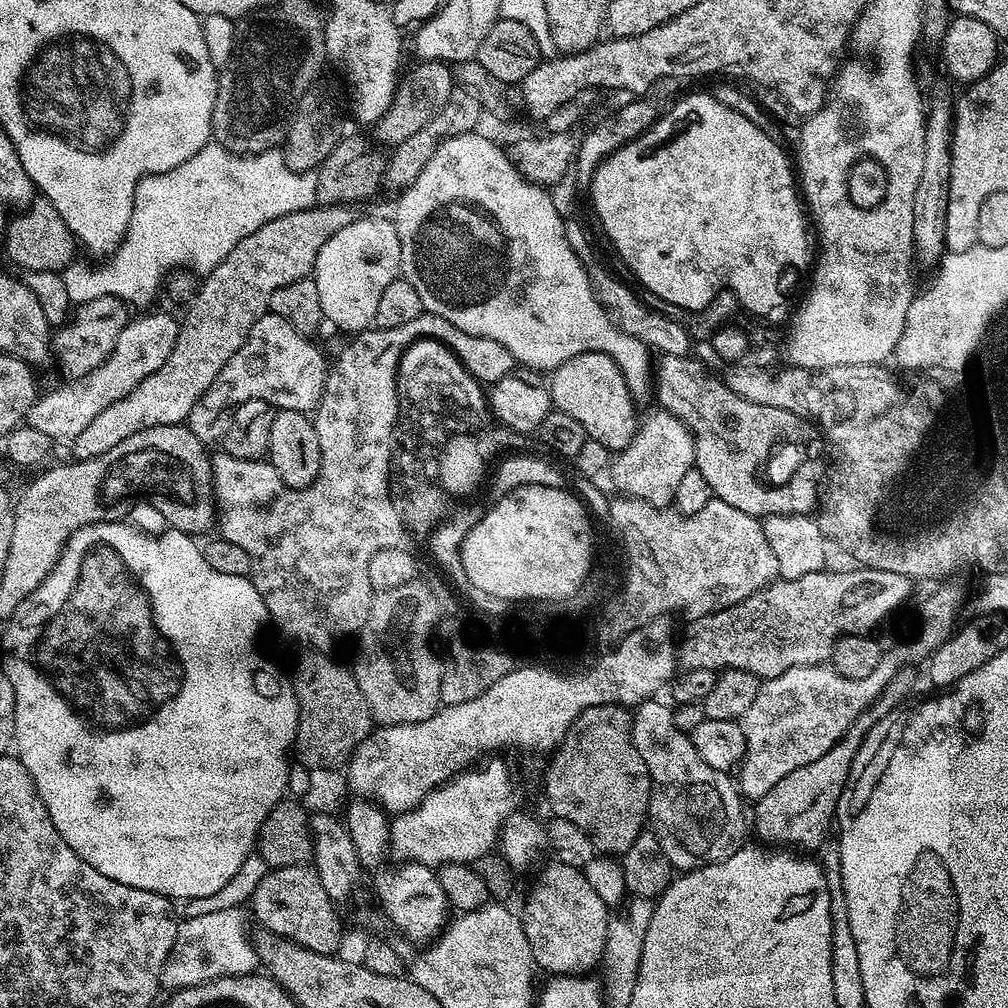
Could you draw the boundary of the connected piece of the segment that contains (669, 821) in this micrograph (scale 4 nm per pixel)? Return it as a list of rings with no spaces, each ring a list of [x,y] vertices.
[[[657,699],[646,700],[641,704],[635,705],[632,712],[632,745],[638,750],[638,754],[642,758],[642,762],[646,762],[646,770],[649,778],[652,779],[652,803],[650,805],[651,815],[654,817],[654,831],[661,844],[661,849],[666,858],[672,864],[673,869],[676,870],[691,870],[694,868],[701,868],[703,864],[717,864],[720,860],[730,858],[730,854],[734,854],[739,848],[745,847],[746,840],[744,840],[744,816],[740,813],[741,801],[735,795],[731,796],[726,789],[720,788],[720,780],[722,780],[721,773],[716,772],[710,766],[706,766],[706,762],[702,762],[702,758],[698,754],[698,750],[694,750],[692,745],[692,737],[689,733],[683,732],[675,725],[675,718],[673,716],[673,709],[658,702]]]

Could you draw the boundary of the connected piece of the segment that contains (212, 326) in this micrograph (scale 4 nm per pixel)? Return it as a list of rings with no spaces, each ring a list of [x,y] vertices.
[[[316,206],[266,222],[266,226],[242,238],[220,265],[203,277],[187,305],[188,313],[179,321],[174,350],[164,365],[134,386],[130,394],[102,410],[82,434],[70,441],[73,461],[98,458],[138,430],[187,421],[200,395],[240,349],[254,322],[269,311],[272,293],[290,282],[305,279],[313,271],[322,246],[334,237],[334,233],[328,234],[328,222],[314,222],[312,214],[316,214]]]

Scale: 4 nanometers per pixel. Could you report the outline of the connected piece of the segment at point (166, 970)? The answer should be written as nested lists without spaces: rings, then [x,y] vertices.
[[[245,907],[183,919],[177,925],[171,954],[163,964],[161,989],[173,992],[222,977],[251,975],[259,967],[259,960],[253,948],[248,920],[250,916]]]

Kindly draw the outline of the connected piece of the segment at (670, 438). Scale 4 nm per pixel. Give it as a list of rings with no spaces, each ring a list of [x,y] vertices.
[[[656,410],[656,413],[648,421],[641,423],[637,427],[634,438],[626,445],[624,451],[619,453],[611,461],[610,475],[612,474],[612,484],[617,489],[617,493],[638,500],[644,500],[657,509],[667,509],[676,499],[678,482],[686,478],[688,471],[694,468],[695,462],[695,442],[689,425],[675,412]]]

